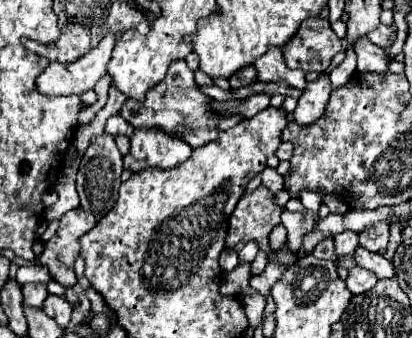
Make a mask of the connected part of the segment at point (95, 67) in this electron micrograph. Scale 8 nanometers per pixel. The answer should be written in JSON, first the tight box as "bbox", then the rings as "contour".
{"bbox":[36,34,116,96],"contour":[[[106,34],[102,42],[72,64],[56,64],[50,66],[38,76],[36,88],[44,96],[70,96],[84,94],[94,88],[94,84],[106,74],[106,64],[110,60],[116,38]]]}

